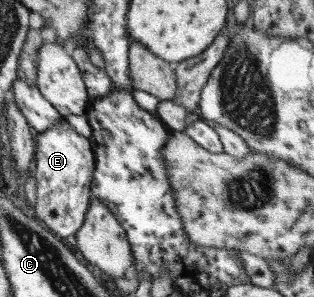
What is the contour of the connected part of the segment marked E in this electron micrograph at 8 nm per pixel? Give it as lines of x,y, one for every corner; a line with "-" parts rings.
66,122
51,125
43,133
34,133
35,205
34,217
60,239
74,236
81,227
87,211
91,193
90,183
94,168
94,157
90,141
75,133

